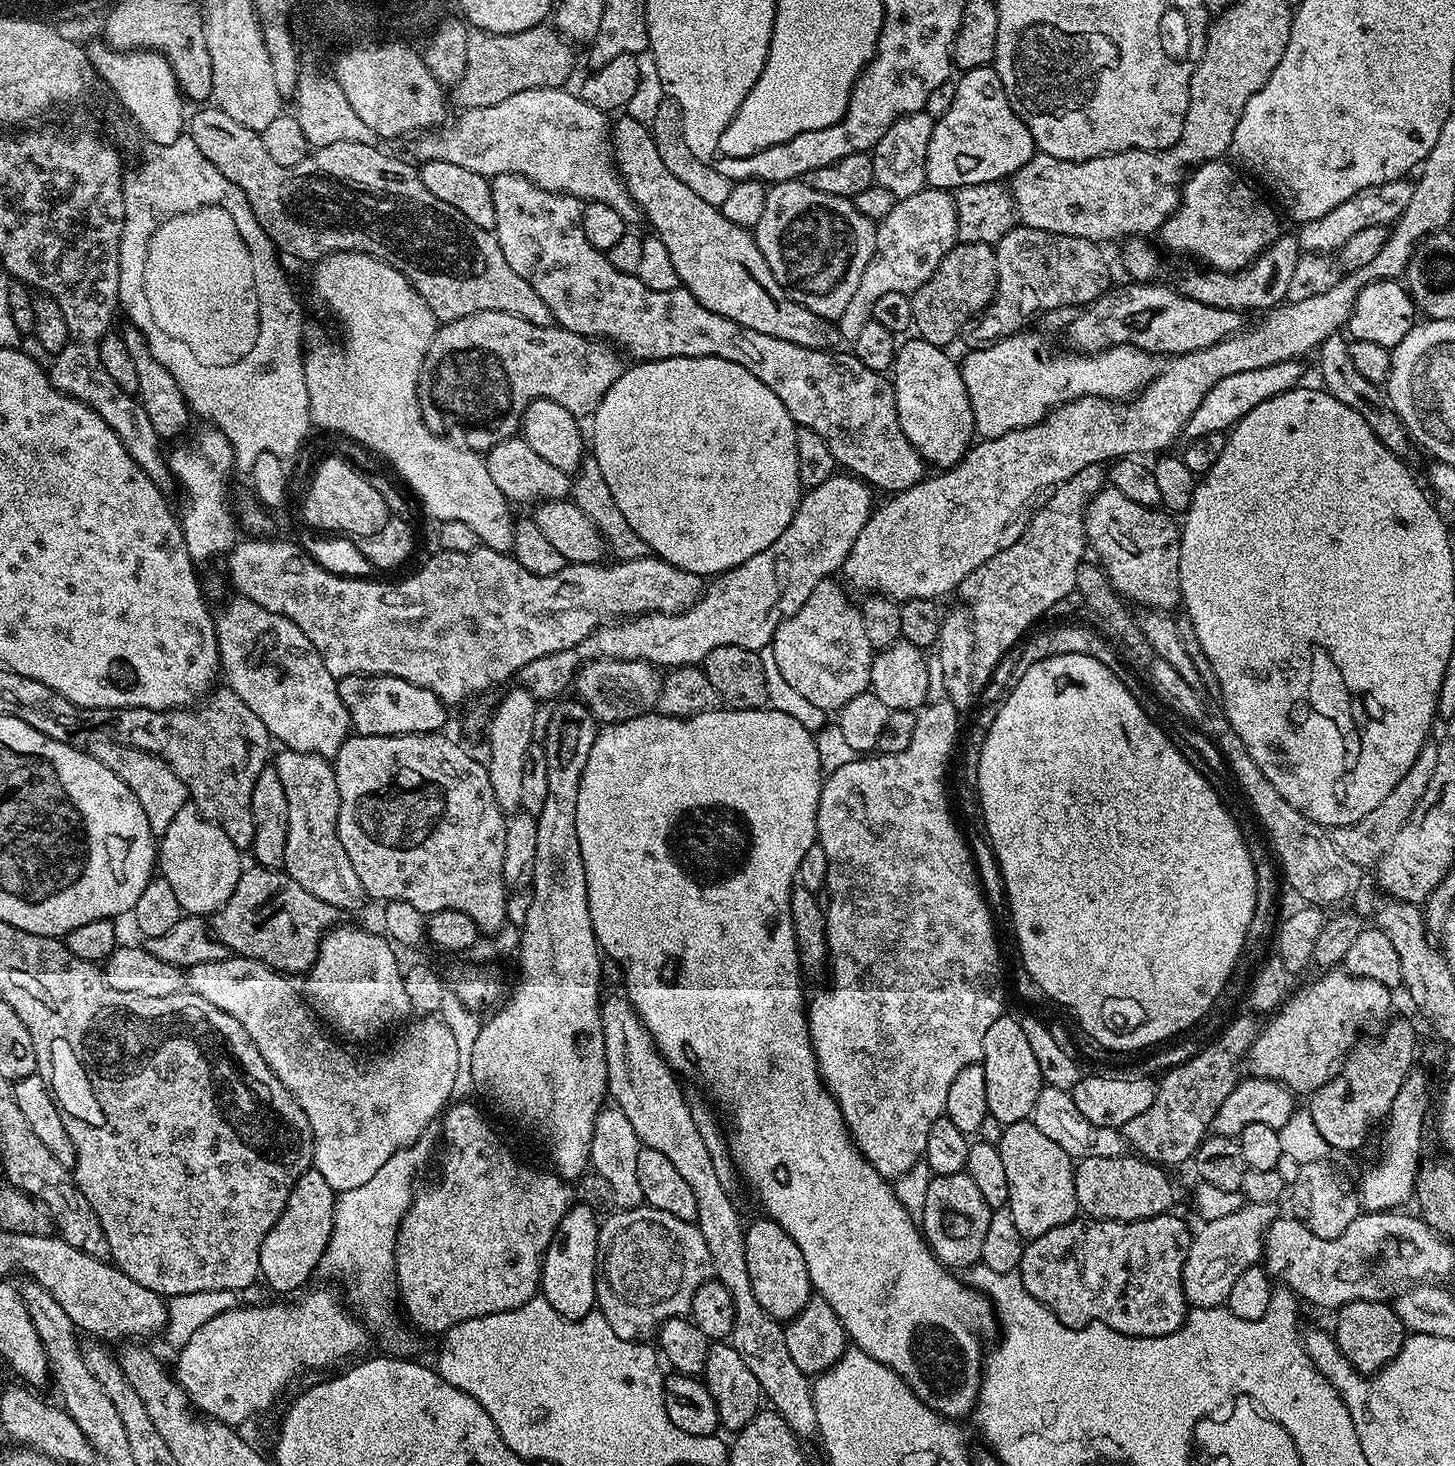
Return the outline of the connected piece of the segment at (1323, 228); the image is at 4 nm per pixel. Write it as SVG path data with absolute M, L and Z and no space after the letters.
M1408 178L1385 184L1371 184L1366 186L1366 190L1358 190L1354 198L1346 198L1346 202L1334 206L1334 210L1322 214L1322 218L1303 221L1299 225L1300 232L1298 231L1301 249L1305 253L1336 254L1342 246L1346 246L1349 238L1354 238L1354 234L1359 234L1361 230L1367 230L1369 226L1395 224L1396 219L1406 210L1406 206L1410 206L1412 185L1413 181Z

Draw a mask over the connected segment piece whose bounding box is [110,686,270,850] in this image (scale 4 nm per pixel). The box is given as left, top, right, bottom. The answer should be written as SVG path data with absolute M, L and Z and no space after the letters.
M220 687L209 692L195 710L159 712L149 708L117 708L111 713L110 735L120 744L129 744L164 759L174 774L182 778L196 809L214 821L236 848L248 850L254 842L254 782L269 763L270 737L266 726L262 726L262 718L232 688Z

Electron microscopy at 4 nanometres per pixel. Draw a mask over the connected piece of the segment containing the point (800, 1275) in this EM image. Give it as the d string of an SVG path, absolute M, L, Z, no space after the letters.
M767 1218L759 1219L753 1224L749 1223L744 1230L746 1270L750 1270L750 1286L754 1286L754 1298L758 1298L758 1306L762 1306L766 1314L787 1322L802 1311L814 1294L810 1274L806 1270L806 1258L802 1258L802 1250L794 1246L794 1238L790 1238L790 1234L786 1234L780 1224Z

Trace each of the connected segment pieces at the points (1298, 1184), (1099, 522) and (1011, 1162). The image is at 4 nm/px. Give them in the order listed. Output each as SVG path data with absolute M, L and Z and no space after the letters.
M1331 1161L1304 1163L1300 1165L1296 1180L1290 1184L1290 1200L1292 1196L1293 1215L1309 1226L1312 1233L1320 1238L1336 1238L1342 1234L1346 1227L1350 1226L1356 1216L1360 1214L1362 1205L1359 1201L1359 1193L1355 1183L1338 1168L1332 1165Z
M1117 488L1100 489L1084 512L1084 534L1089 549L1096 551L1099 567L1108 575L1108 581L1125 601L1137 604L1142 610L1153 613L1171 613L1172 607L1181 603L1180 598L1180 528L1167 511L1159 507L1147 508L1126 498Z
M1031 1119L1007 1125L1000 1139L1000 1153L1010 1182L1010 1198L1007 1208L1014 1214L1014 1222L1024 1236L1032 1241L1054 1226L1077 1219L1078 1205L1074 1194L1074 1160L1058 1146L1050 1142L1042 1130L1033 1126Z

